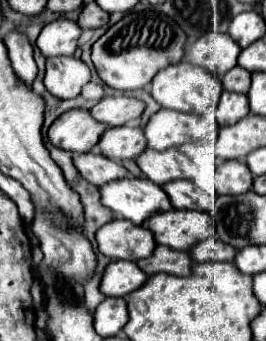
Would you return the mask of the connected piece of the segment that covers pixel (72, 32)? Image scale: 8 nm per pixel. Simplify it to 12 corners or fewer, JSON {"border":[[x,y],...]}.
{"border":[[59,18],[41,30],[37,46],[49,56],[71,56],[81,28]]}

